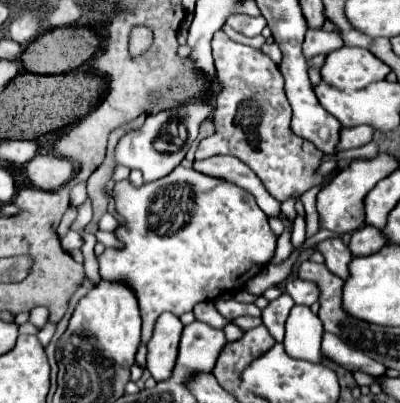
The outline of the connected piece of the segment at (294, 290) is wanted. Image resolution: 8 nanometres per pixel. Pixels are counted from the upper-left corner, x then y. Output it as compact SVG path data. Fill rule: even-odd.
M303 279L289 281L285 289L297 305L313 305L319 297L319 289L315 289L315 285L311 285L311 281L303 281Z

